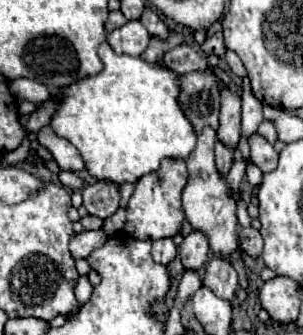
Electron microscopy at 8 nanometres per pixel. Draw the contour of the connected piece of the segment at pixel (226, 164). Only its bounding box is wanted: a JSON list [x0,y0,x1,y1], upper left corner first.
[215,141,233,175]

